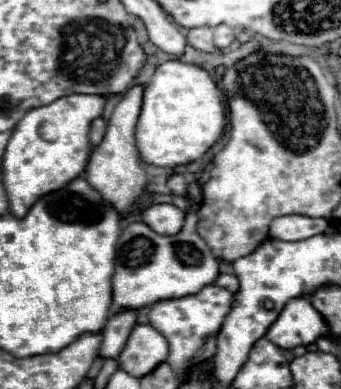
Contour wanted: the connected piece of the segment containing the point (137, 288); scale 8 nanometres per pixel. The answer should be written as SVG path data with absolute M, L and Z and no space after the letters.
M191 206L187 210L185 226L175 236L161 236L143 222L133 222L121 232L117 242L115 274L111 280L113 284L111 314L117 314L117 310L139 310L159 300L195 294L217 278L219 264L195 230L197 228L195 212L197 206Z

